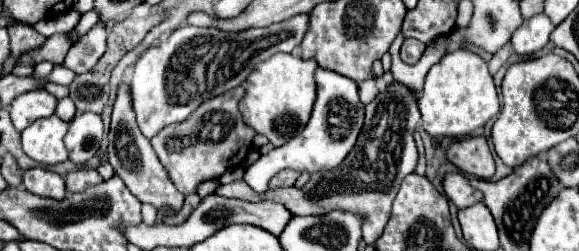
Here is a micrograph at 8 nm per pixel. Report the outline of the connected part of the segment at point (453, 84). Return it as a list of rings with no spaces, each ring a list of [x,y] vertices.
[[[467,48],[447,52],[435,66],[431,66],[417,104],[423,128],[431,136],[449,138],[471,134],[499,112],[499,98],[493,84],[493,76],[487,70],[487,62]]]

